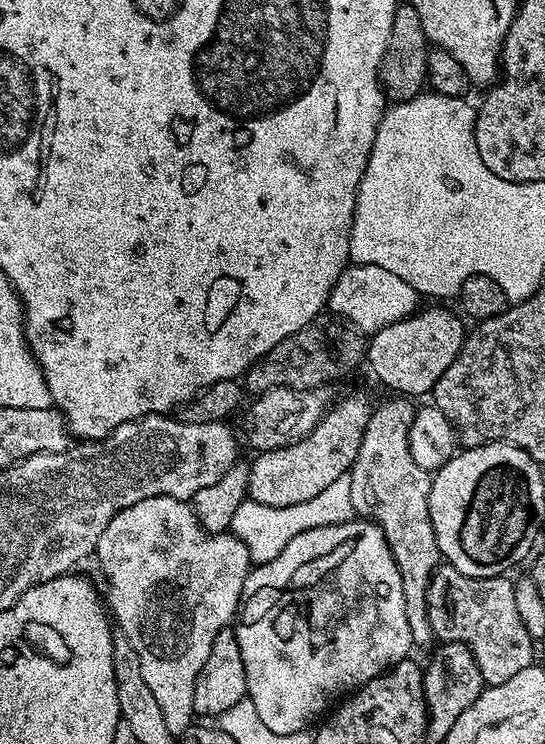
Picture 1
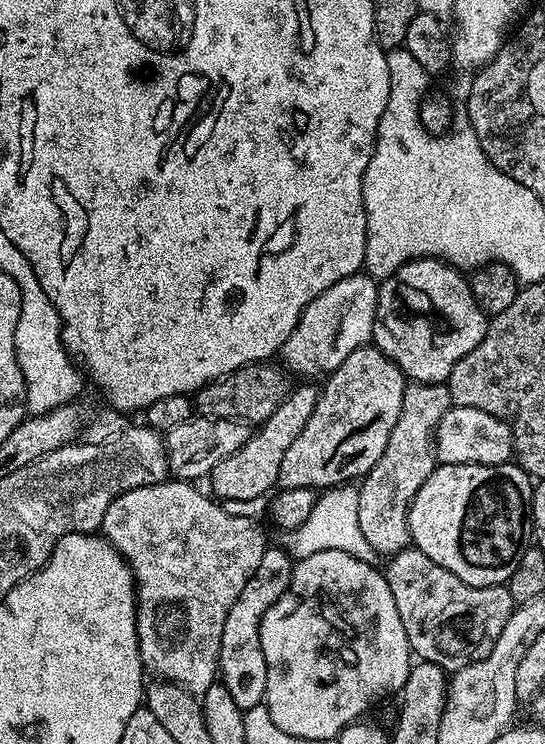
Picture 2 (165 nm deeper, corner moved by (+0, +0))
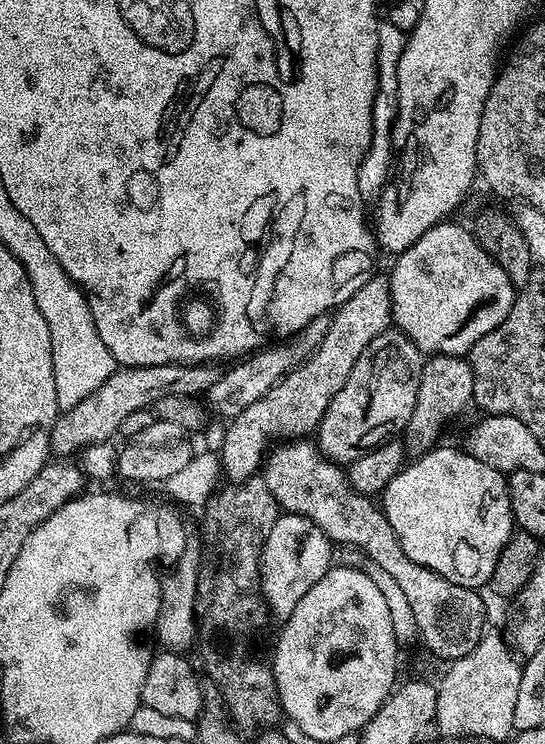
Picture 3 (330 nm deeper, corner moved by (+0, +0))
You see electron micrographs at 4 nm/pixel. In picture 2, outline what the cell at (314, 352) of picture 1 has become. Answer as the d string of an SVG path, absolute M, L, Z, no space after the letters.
M247 364L245 368L235 368L230 374L212 380L195 393L195 411L209 420L243 420L252 426L263 424L294 388L293 377L283 367L273 364Z

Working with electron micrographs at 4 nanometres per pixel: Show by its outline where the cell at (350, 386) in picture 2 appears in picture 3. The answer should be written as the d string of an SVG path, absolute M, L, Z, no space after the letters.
M387 330L378 334L356 361L342 390L326 406L326 414L314 433L320 451L332 463L349 466L384 441L403 433L410 414L414 414L424 361L419 346L405 332Z

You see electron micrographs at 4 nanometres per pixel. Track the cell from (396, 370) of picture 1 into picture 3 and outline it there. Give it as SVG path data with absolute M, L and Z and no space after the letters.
M441 222L436 224L430 230L426 230L426 234L422 234L422 238L418 238L418 242L414 242L405 252L399 253L395 257L396 265L392 268L392 276L387 277L389 286L389 294L392 299L392 324L401 332L412 339L419 346L421 353L436 355L452 355L461 356L471 352L474 342L478 342L478 338L482 338L486 334L490 334L490 330L494 330L506 318L506 314L510 314L512 303L516 300L518 291L517 285L510 282L510 278L506 274L506 270L499 262L488 253L480 243L476 241L475 231L471 227L463 228L460 224L452 224L453 222Z

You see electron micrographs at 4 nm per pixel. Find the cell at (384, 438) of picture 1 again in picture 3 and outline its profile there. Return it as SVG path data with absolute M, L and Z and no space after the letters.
M431 355L424 361L419 378L417 402L414 414L410 414L408 427L402 433L402 440L413 453L423 454L437 447L440 431L451 416L456 416L471 403L473 392L472 365L465 357L452 355Z

